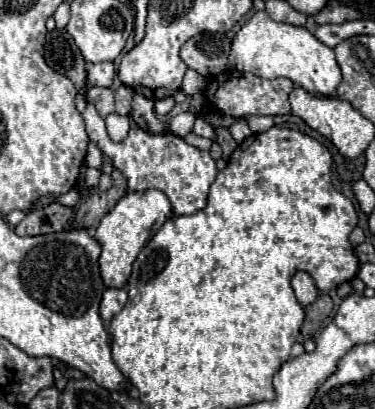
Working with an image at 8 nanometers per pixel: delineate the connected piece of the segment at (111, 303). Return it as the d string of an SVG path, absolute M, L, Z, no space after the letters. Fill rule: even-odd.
M107 289L103 293L103 301L99 309L103 321L109 321L113 315L117 315L125 303L127 303L127 289Z

